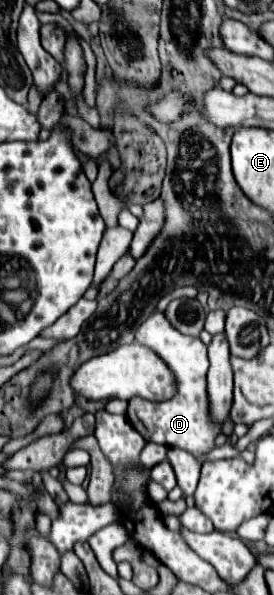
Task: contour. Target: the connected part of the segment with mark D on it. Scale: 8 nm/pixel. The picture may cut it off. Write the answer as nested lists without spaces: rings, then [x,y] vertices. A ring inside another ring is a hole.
[[[154,312],[146,318],[136,332],[136,342],[152,348],[162,356],[162,360],[170,366],[176,376],[178,392],[166,402],[152,402],[144,398],[128,400],[128,420],[142,434],[146,442],[164,444],[168,448],[182,448],[192,456],[208,454],[214,448],[214,440],[222,434],[222,426],[210,418],[210,402],[206,390],[206,372],[208,372],[208,356],[206,344],[200,338],[180,334],[164,316],[164,312]]]

